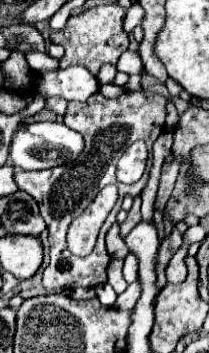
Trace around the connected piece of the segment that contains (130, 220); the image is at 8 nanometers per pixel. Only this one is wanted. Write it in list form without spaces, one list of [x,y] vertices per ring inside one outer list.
[[[137,197],[137,199],[135,199],[135,203],[133,203],[133,207],[131,207],[131,211],[129,211],[129,217],[121,223],[121,237],[123,237],[123,239],[129,235],[129,231],[131,231],[135,225],[139,225],[139,223],[141,223],[139,207],[141,207],[141,197]]]

